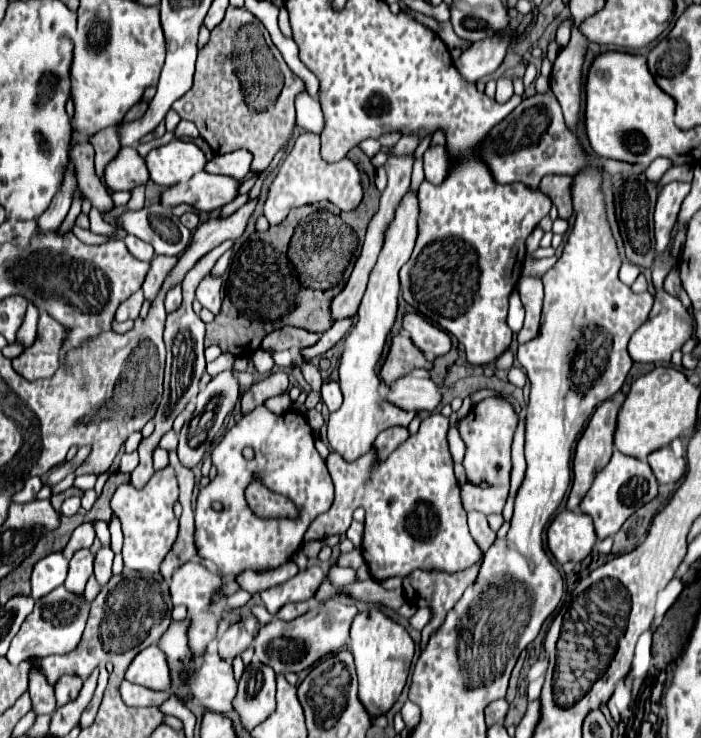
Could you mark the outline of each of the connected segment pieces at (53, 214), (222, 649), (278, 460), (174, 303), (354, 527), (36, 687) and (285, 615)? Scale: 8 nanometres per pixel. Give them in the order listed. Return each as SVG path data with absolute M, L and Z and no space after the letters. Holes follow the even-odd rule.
M69 165L67 173L65 173L65 181L61 185L61 193L53 199L51 207L37 219L37 227L41 233L51 233L51 231L59 229L59 225L63 223L63 219L71 207L71 195L75 189L77 189L75 173L73 173L73 167Z
M235 623L231 625L219 639L219 655L221 659L233 661L237 655L241 655L253 641L255 635L247 633L243 623Z
M259 405L223 435L219 445L213 449L211 457L213 457L213 465L217 467L217 477L211 479L211 483L199 491L197 503L195 503L195 535L193 537L195 537L195 545L197 545L197 555L205 563L215 565L223 577L225 575L237 577L239 573L243 573L247 569L251 569L251 571L275 569L275 567L291 561L293 553L303 543L303 535L305 535L307 527L313 523L313 519L317 515L325 513L333 503L333 483L331 483L329 471L325 467L325 461L321 459L321 455L317 453L317 449L313 445L313 431L307 425L305 415L301 415L297 411L285 411L283 415L275 415L265 405ZM247 445L253 447L253 451L255 451L255 459L251 459L251 461L247 461L241 455L243 447L247 447ZM251 479L261 479L261 483L267 489L291 499L295 503L295 507L299 509L299 517L297 519L257 517L249 509L247 499L245 499L245 489L251 483ZM215 501L223 505L221 511L213 509Z
M181 285L173 287L173 289L167 293L167 297L165 297L165 311L171 313L171 311L179 309L179 303L181 303Z
M353 521L353 523L351 523L351 527L347 529L345 537L347 537L349 541L353 541L355 545L361 545L361 539L363 539L363 523Z
M35 669L29 677L29 697L31 697L31 711L37 715L51 715L57 709L53 687L47 679Z
M303 601L303 603L287 603L285 607L279 609L277 617L283 619L283 621L293 621L293 619L297 619L299 615L303 615L307 611L309 611L309 603L307 601Z

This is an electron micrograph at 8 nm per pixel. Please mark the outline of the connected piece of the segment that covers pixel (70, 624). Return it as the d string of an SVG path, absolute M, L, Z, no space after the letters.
M63 585L51 591L49 595L35 601L35 609L23 621L19 633L13 637L7 651L11 665L19 665L27 657L47 657L47 655L65 655L73 651L83 635L85 623L89 617L89 601L81 595L71 595Z

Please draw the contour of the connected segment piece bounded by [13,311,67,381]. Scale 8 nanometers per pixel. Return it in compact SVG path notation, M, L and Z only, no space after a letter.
M45 311L39 315L39 333L31 347L13 359L13 369L27 381L49 379L59 369L59 351L67 339L67 329Z

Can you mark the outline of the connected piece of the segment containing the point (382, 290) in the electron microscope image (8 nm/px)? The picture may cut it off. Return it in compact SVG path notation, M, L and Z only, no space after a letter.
M411 191L401 199L399 207L395 209L395 219L387 227L387 235L383 239L383 251L379 253L379 259L375 267L371 269L367 291L363 295L363 301L359 305L357 323L351 327L347 339L343 357L339 363L339 385L343 391L343 405L339 411L329 415L327 421L327 439L329 447L339 453L345 461L355 461L357 457L365 455L375 437L387 429L387 427L407 427L411 419L417 415L415 411L403 411L403 409L381 401L377 387L379 387L379 361L383 355L383 347L387 343L389 331L395 323L397 315L397 297L399 297L399 269L409 261L415 239L417 239L417 219L419 219L419 199L417 191Z

